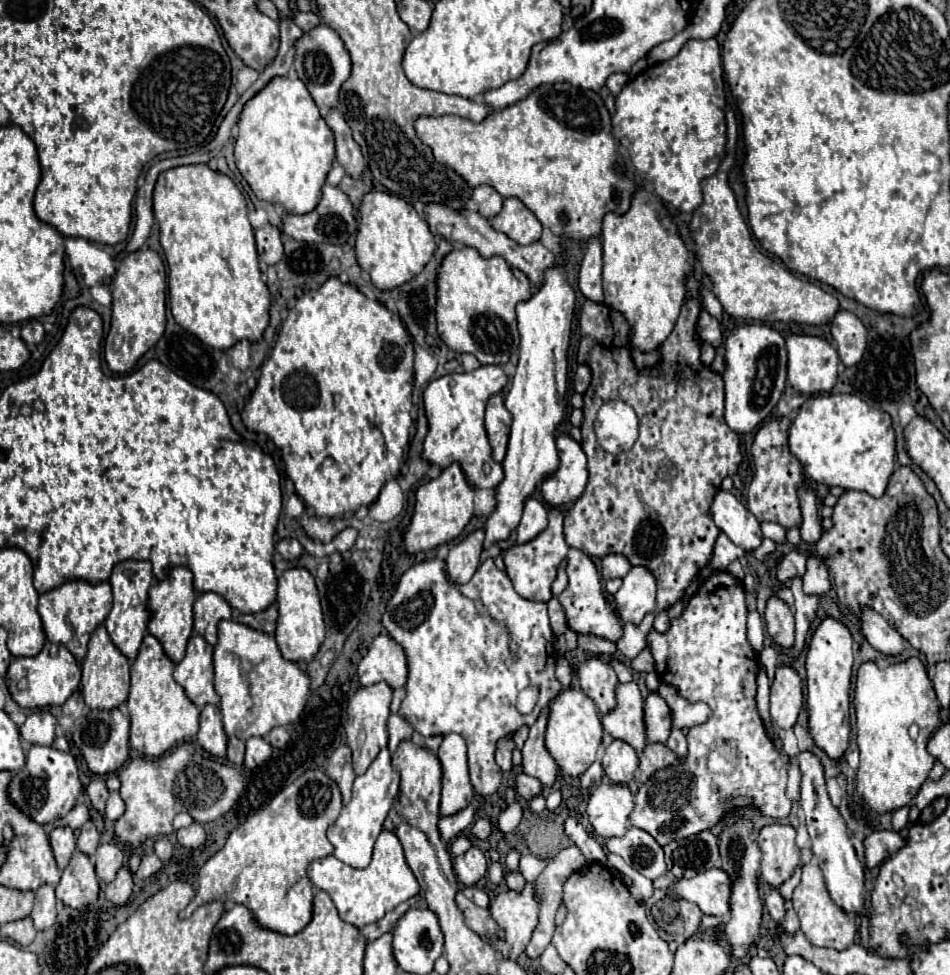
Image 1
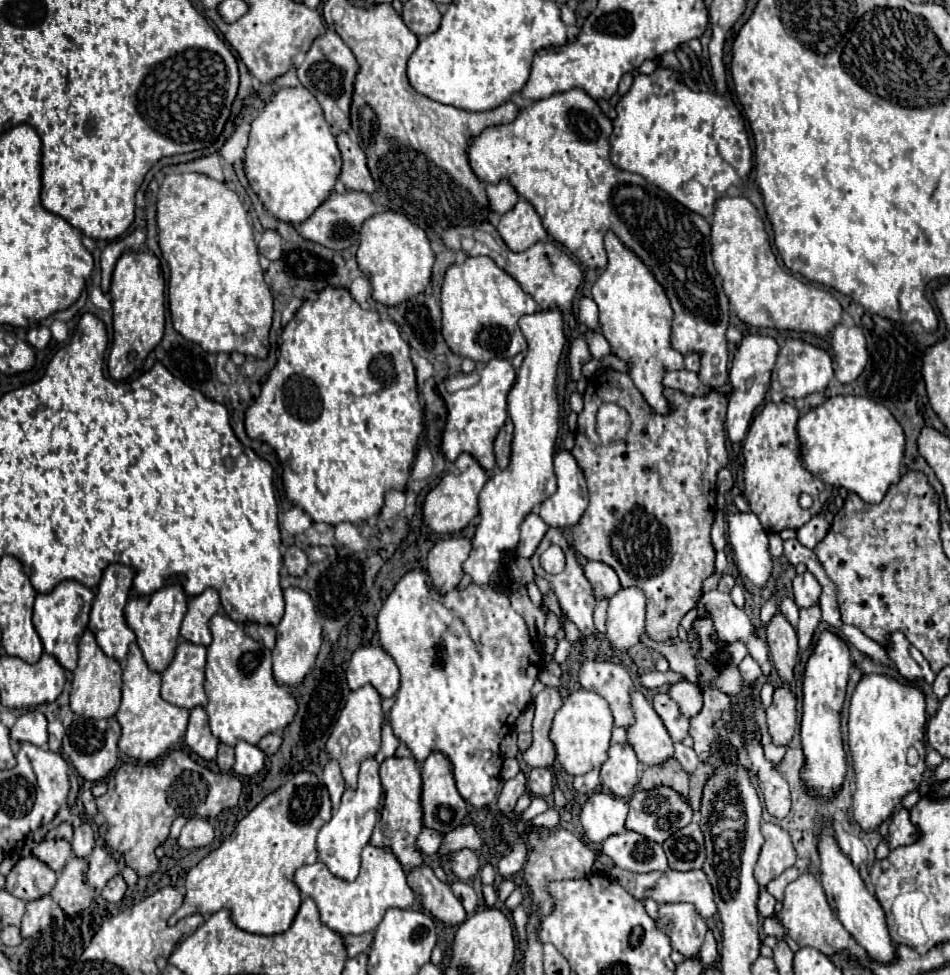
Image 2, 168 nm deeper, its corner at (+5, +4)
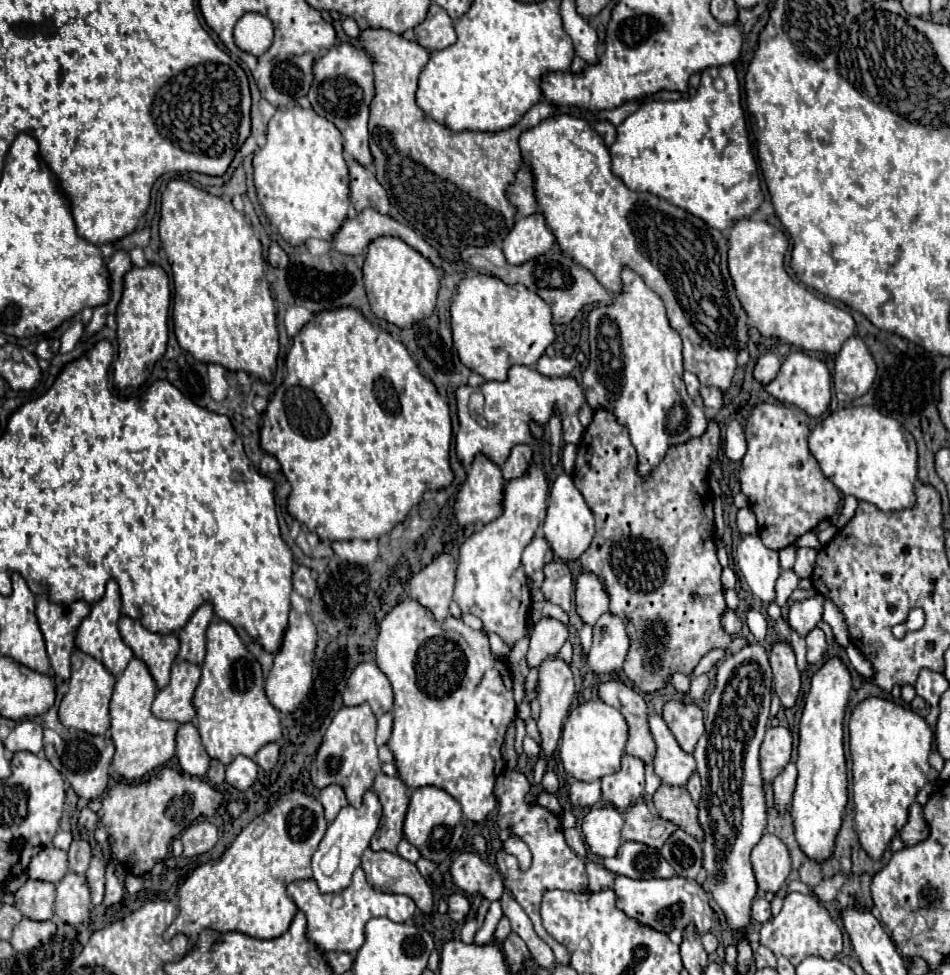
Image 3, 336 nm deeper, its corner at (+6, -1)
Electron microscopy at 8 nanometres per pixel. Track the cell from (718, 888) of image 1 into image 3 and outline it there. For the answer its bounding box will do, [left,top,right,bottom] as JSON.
[614,877,714,935]

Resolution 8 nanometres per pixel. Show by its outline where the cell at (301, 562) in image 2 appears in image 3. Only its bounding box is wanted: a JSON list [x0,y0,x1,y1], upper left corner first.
[292,565,316,599]

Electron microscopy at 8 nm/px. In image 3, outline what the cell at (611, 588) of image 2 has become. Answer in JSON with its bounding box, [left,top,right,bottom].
[576,571,610,625]

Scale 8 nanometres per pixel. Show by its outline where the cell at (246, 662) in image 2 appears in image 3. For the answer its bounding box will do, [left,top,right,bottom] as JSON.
[194,621,282,765]

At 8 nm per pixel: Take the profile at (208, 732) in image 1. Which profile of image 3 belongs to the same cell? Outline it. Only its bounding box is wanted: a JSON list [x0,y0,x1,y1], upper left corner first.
[176,723,210,777]

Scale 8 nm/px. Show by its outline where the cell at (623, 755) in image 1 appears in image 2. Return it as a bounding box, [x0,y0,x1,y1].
[601,744,639,798]

